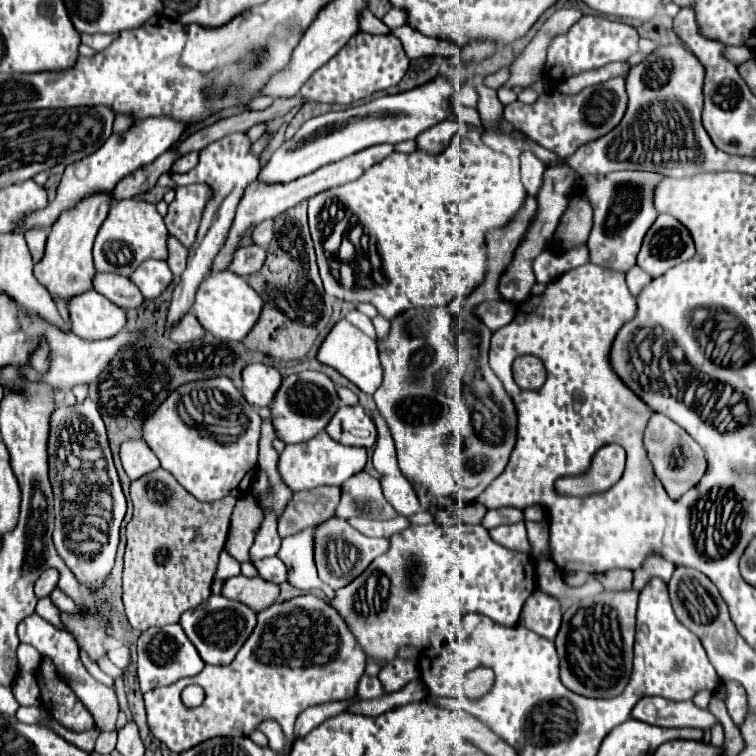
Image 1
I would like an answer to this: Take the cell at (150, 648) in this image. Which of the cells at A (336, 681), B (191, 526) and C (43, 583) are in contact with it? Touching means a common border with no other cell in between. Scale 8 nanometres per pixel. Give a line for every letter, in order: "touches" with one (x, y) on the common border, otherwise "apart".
A: touches (175, 681)
B: touches (158, 626)
C: apart

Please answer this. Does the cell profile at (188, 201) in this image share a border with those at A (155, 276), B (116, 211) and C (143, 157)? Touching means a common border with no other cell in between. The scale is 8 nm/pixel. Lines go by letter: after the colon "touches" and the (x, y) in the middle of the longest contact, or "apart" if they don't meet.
A: apart
B: touches (165, 226)
C: apart

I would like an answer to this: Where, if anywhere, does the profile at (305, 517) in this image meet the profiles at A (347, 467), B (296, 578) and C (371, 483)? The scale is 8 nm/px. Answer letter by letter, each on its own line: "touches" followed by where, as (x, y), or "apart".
A: touches (318, 486)
B: touches (299, 531)
C: touches (339, 501)

